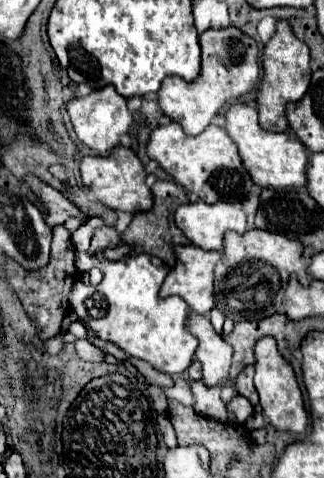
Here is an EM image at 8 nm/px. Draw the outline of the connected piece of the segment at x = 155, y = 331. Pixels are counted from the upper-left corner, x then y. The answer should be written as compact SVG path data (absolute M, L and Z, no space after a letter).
M147 252L117 262L95 260L93 266L103 272L103 280L97 286L83 284L81 280L75 284L75 292L69 296L69 302L77 316L85 320L87 328L91 328L99 340L119 346L133 358L147 360L159 372L171 376L183 374L193 362L197 340L185 330L185 300L175 296L159 298L159 288L169 272L169 266Z

